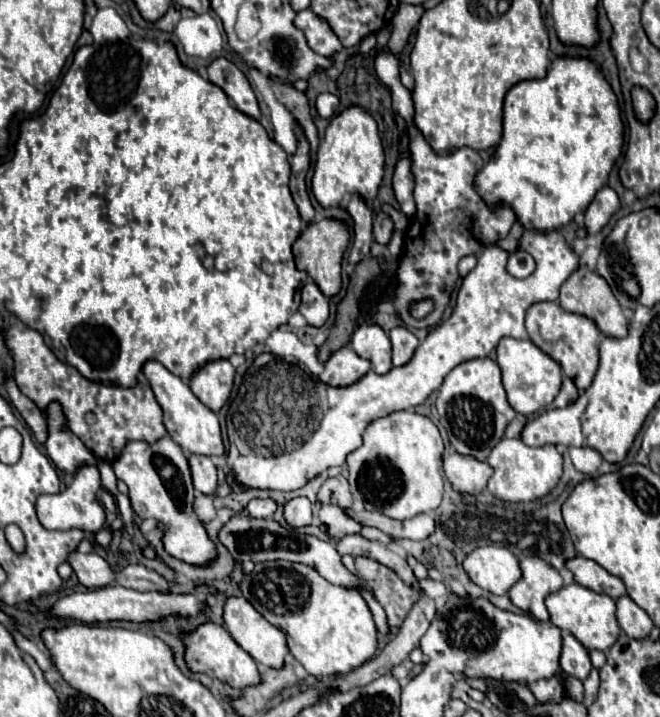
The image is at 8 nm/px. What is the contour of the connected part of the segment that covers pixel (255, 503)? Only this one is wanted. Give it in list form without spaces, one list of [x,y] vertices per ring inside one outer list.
[[[251,499],[247,505],[247,511],[255,519],[271,519],[277,509],[277,503],[271,499]]]

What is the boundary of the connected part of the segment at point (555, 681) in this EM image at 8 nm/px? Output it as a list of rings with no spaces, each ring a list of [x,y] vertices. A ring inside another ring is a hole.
[[[555,675],[551,679],[541,679],[541,681],[535,681],[529,685],[533,695],[539,699],[539,701],[559,701],[563,699],[565,695],[565,689],[563,689],[563,683],[561,683],[561,677]]]

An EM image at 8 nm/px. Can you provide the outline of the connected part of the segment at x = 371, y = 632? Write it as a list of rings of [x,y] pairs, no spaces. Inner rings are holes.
[[[263,561],[253,567],[251,573],[239,583],[241,595],[275,627],[279,627],[285,637],[291,655],[307,669],[313,677],[331,677],[339,673],[349,673],[355,667],[367,663],[377,651],[377,627],[373,615],[355,589],[345,589],[325,581],[313,567],[291,561]]]

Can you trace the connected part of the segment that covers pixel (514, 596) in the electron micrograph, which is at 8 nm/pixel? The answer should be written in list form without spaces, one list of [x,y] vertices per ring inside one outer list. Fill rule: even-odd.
[[[527,557],[521,561],[523,579],[509,591],[509,599],[521,611],[527,611],[537,621],[549,621],[545,597],[563,587],[561,575],[543,559]]]

